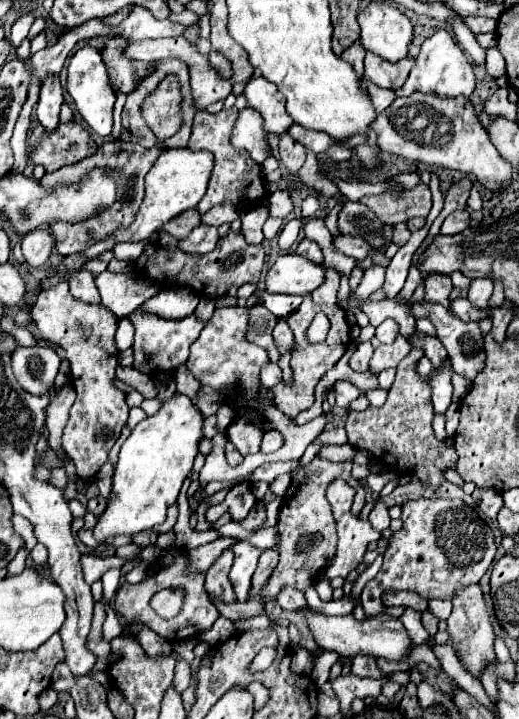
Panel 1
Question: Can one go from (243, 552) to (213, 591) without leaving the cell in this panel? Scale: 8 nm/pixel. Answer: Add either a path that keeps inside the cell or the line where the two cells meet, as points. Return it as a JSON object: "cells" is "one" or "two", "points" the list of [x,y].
{"cells":"two","points":[[231,548],[231,550],[233,551],[233,565],[230,569],[229,578],[232,582],[232,587],[234,593],[236,594],[237,601]]}

